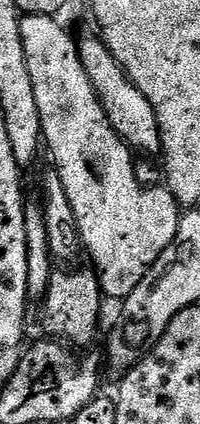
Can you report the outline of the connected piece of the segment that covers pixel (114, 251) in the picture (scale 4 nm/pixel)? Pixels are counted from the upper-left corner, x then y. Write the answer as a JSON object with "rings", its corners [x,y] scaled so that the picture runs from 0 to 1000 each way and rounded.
{"rings":[[[265,38],[105,40],[100,80],[120,99],[120,137],[140,137],[140,175],[160,184],[160,212],[180,219],[180,252],[200,259],[210,325],[225,347],[270,366],[260,387],[285,396],[300,422],[335,450],[340,474],[375,498],[380,524],[405,547],[410,573],[445,590],[480,620],[480,639],[505,653],[510,686],[535,700],[625,703],[650,686],[730,651],[780,608],[880,561],[900,517],[890,469],[825,439],[725,443],[690,427],[690,406],[670,399],[675,370],[660,351],[590,321],[545,292],[520,250],[490,236],[490,222],[460,203],[460,189],[405,146],[395,97],[370,94],[375,78],[325,68]]]}

